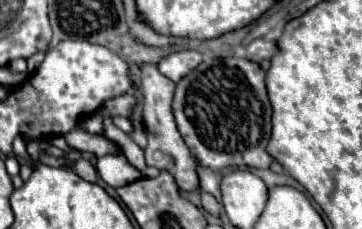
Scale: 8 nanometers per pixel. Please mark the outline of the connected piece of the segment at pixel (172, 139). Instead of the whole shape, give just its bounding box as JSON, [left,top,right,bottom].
[140,65,200,191]

